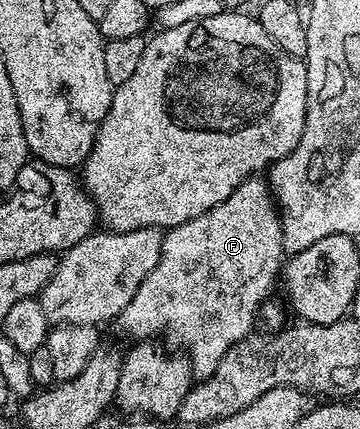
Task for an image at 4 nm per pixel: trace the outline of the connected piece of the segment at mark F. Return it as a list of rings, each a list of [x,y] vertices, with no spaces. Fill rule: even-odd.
[[[250,176],[226,202],[218,202],[206,214],[198,214],[198,218],[164,232],[158,266],[146,274],[142,286],[130,298],[130,306],[118,317],[118,325],[126,335],[133,336],[133,341],[162,338],[165,345],[183,350],[192,363],[193,377],[202,381],[218,370],[218,362],[222,362],[230,346],[245,340],[253,331],[252,323],[257,323],[260,306],[269,299],[268,291],[275,284],[277,287],[285,259],[280,214],[272,190],[267,179]]]

